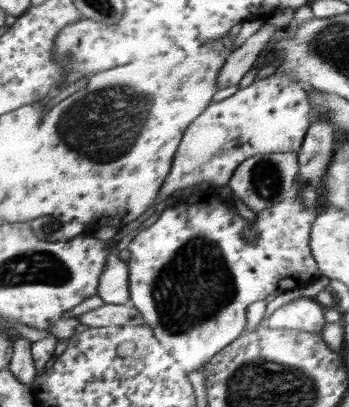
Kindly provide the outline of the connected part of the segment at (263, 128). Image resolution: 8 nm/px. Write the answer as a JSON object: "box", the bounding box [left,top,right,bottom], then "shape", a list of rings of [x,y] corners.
{"box":[152,73,310,205],"shape":[[[282,73],[254,79],[230,97],[216,103],[210,102],[190,123],[182,136],[170,173],[152,205],[159,205],[177,189],[187,193],[203,181],[216,186],[226,185],[238,165],[250,157],[297,153],[310,127],[310,102],[304,85]]]}

